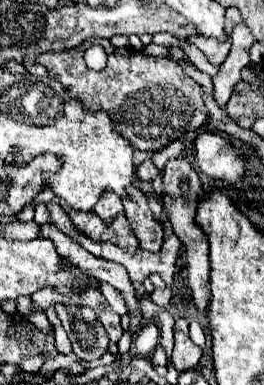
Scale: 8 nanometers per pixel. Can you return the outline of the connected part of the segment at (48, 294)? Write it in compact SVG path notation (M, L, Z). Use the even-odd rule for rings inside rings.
M41 289L41 291L37 291L37 293L33 293L31 295L33 297L33 301L41 307L41 309L45 309L45 307L49 307L49 305L55 305L55 303L69 303L69 299L71 297L61 297L55 289Z

